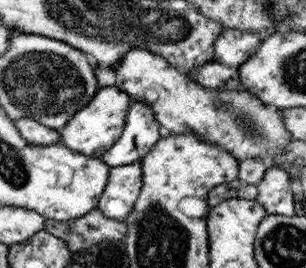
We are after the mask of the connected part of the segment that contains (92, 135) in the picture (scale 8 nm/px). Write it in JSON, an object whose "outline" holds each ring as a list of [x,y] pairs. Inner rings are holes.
{"outline":[[[111,83],[98,87],[90,102],[84,108],[75,112],[63,126],[59,134],[62,146],[66,146],[66,148],[70,148],[74,152],[80,152],[87,157],[96,158],[104,155],[104,152],[110,148],[110,145],[118,140],[131,101],[125,92],[118,90]]]}

